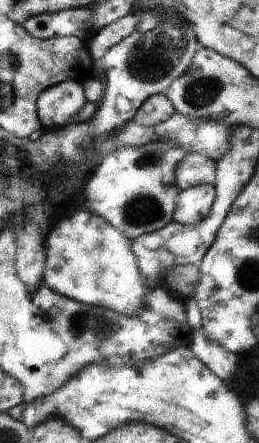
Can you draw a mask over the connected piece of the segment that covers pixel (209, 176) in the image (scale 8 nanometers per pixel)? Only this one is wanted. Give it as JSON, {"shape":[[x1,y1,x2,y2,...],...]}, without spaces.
{"shape":[[192,152,177,166,175,177,178,188,188,190,205,184,216,185,218,167,215,160]]}

